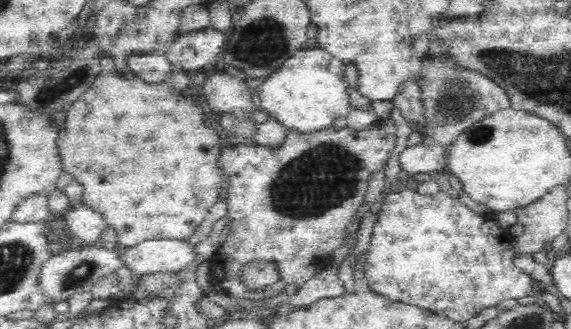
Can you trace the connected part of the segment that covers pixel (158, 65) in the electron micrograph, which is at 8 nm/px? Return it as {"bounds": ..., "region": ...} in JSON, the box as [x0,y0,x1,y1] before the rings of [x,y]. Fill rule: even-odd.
{"bounds":[125,53,170,84],"region":[[[152,53],[139,56],[128,56],[125,61],[125,70],[132,71],[147,84],[153,84],[167,78],[170,63],[162,53]]]}

